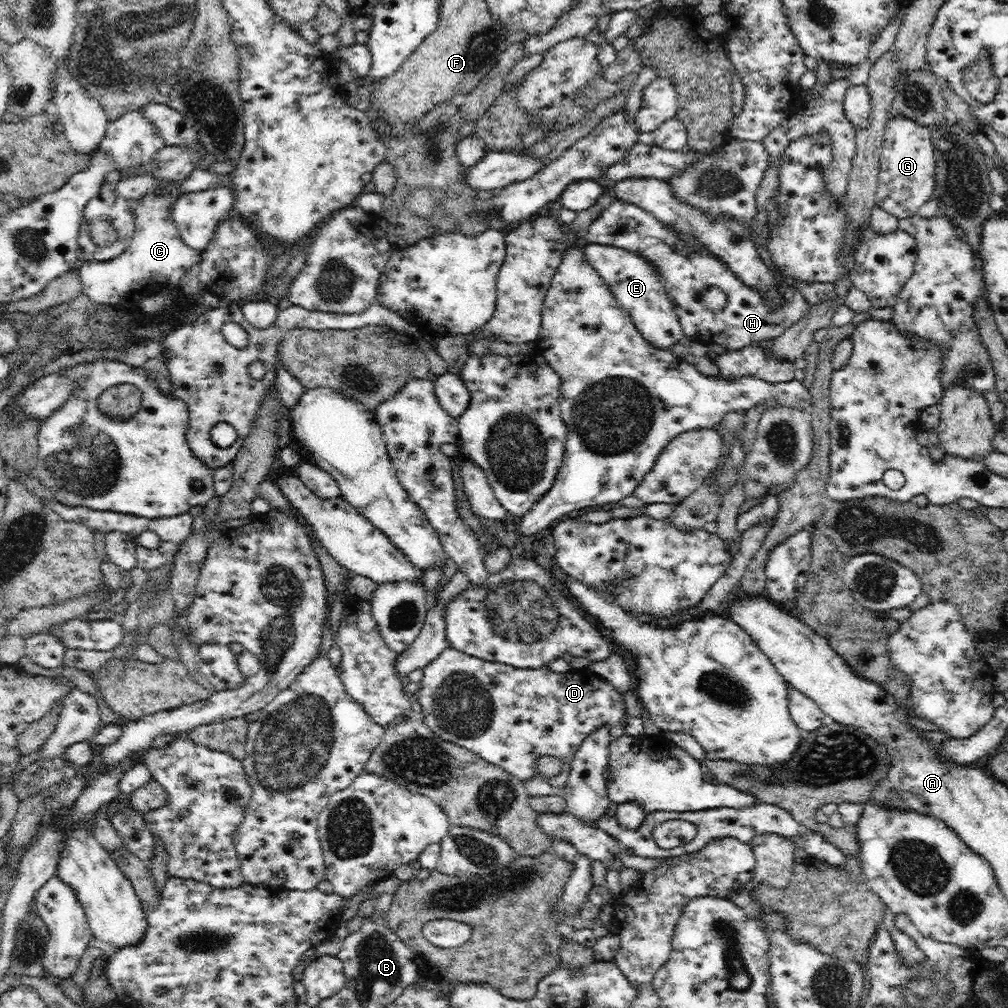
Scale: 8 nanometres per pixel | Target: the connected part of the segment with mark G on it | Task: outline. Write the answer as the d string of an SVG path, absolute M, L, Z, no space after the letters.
M902 115L889 118L880 160L876 193L877 206L896 218L914 216L936 192L936 159L931 141L932 129Z

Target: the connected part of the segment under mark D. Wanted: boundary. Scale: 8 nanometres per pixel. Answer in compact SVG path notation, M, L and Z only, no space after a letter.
M451 645L423 668L420 684L415 695L422 707L424 723L441 739L467 748L521 781L530 780L532 775L540 773L536 766L538 757L554 755L563 764L561 773L549 780L556 792L561 792L566 785L571 762L586 736L604 724L611 727L622 722L626 714L624 695L616 691L608 679L590 669L556 673L548 665L540 668L516 668L470 656Z

